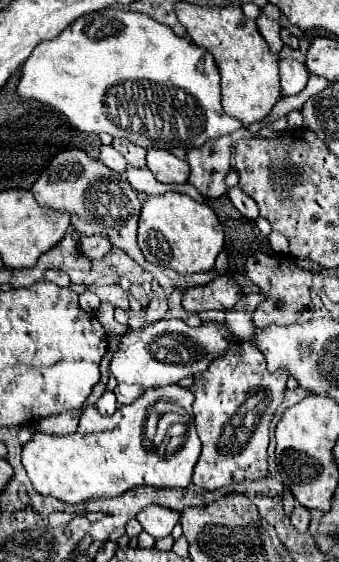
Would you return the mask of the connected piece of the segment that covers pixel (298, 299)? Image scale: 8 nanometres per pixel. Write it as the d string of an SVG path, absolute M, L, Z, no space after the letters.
M255 254L247 258L247 276L267 294L267 300L259 304L253 312L253 322L257 328L267 328L269 324L291 326L303 324L313 318L313 302L311 302L311 272L299 270L293 264L291 256L269 256L269 254Z

